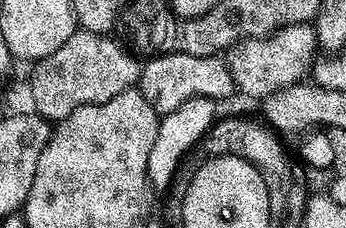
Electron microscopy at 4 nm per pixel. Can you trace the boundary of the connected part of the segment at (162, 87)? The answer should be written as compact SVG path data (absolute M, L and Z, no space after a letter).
M165 52L153 56L140 69L138 91L154 106L158 114L178 110L182 102L195 96L208 96L211 100L223 102L234 92L232 75L227 63L220 56L195 56L194 54L178 54Z

